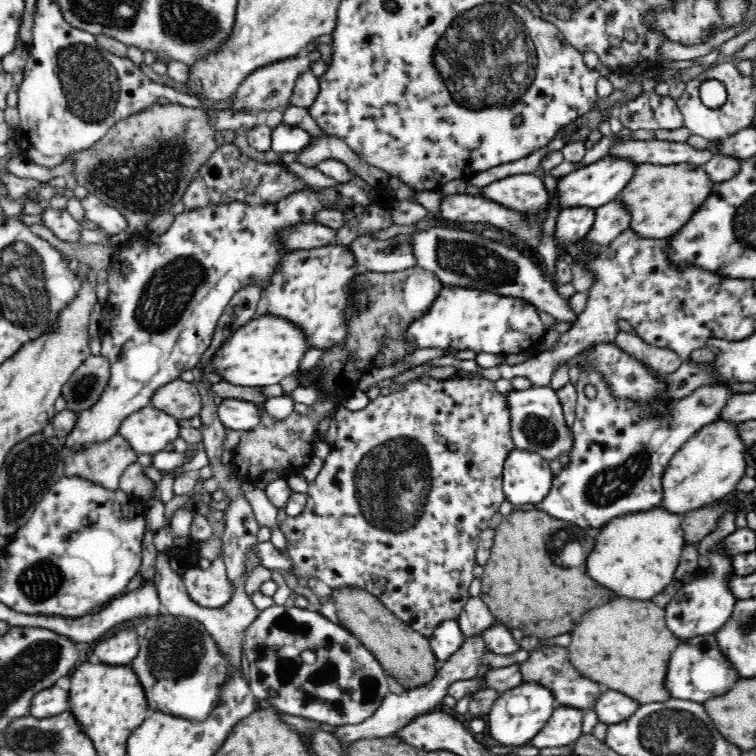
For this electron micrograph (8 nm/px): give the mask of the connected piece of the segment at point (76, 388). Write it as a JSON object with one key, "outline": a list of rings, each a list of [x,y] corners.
{"outline":[[[90,355],[62,386],[66,407],[76,412],[94,406],[110,380],[110,361],[104,355]]]}

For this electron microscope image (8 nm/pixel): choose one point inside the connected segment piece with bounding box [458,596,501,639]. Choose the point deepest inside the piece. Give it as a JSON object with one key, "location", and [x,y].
{"location":[476,617]}

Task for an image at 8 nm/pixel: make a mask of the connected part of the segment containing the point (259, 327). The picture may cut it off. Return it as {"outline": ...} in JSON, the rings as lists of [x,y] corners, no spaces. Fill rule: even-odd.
{"outline":[[[264,313],[224,340],[224,346],[220,346],[220,350],[210,358],[207,368],[233,385],[270,386],[279,384],[282,378],[292,376],[296,371],[300,372],[302,356],[308,349],[310,343],[298,326],[286,322],[285,318]]]}

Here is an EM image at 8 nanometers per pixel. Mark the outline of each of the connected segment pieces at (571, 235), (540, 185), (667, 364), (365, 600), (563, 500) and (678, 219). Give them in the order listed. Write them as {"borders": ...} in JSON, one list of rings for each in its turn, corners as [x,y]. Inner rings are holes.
{"borders":[[[[592,208],[562,209],[557,217],[555,236],[560,245],[567,245],[586,237],[595,222]]],[[[535,173],[515,174],[493,181],[483,188],[481,195],[526,215],[539,214],[551,202],[542,178]]],[[[621,330],[614,342],[624,350],[624,352],[638,359],[641,363],[644,363],[649,369],[653,369],[662,375],[676,372],[676,369],[680,368],[684,361],[673,350],[649,345],[637,335],[633,336]]],[[[338,586],[332,589],[330,597],[336,607],[337,621],[371,650],[382,669],[404,689],[424,687],[434,681],[437,660],[428,637],[401,621],[377,596],[358,586]]],[[[584,366],[580,370],[575,384],[577,401],[575,407],[575,421],[571,426],[574,435],[574,446],[569,454],[570,464],[562,467],[561,473],[554,476],[548,496],[542,502],[536,503],[535,508],[560,520],[576,522],[582,528],[602,528],[611,518],[623,516],[630,512],[639,513],[640,510],[652,510],[662,502],[662,481],[671,458],[682,448],[682,445],[700,428],[715,421],[718,414],[724,410],[728,400],[734,396],[734,390],[724,384],[702,385],[689,396],[672,399],[664,403],[664,416],[655,414],[655,406],[649,402],[636,402],[632,398],[620,400],[616,398],[603,380],[603,376],[591,366]],[[586,386],[596,388],[596,396],[588,398],[584,393]]],[[[640,163],[616,200],[620,200],[621,206],[630,212],[630,228],[636,235],[642,238],[668,239],[690,221],[708,199],[712,188],[712,179],[708,178],[704,165]]]]}

